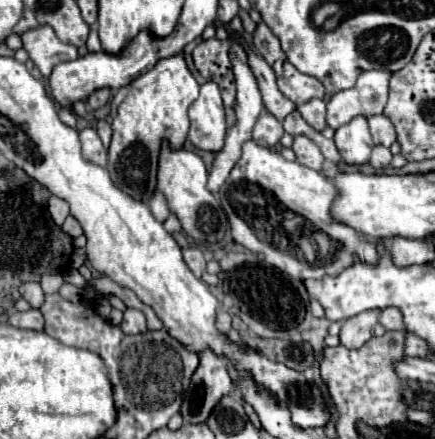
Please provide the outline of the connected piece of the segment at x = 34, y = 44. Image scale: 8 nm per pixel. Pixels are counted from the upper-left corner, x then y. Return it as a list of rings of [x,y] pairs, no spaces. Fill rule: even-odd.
[[[41,26],[23,34],[23,48],[27,50],[33,64],[41,70],[43,76],[49,76],[55,64],[69,62],[77,58],[77,48],[65,44],[57,38],[51,26]]]

